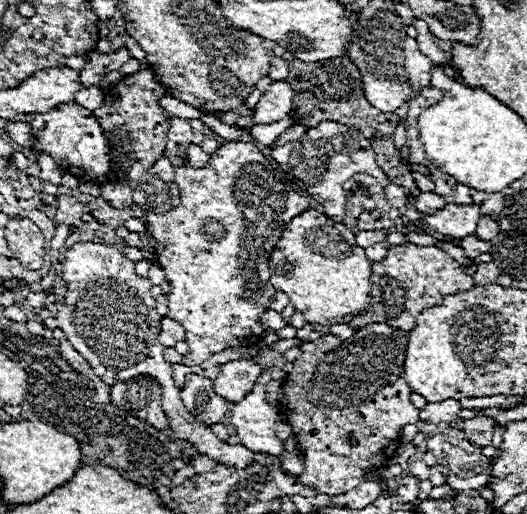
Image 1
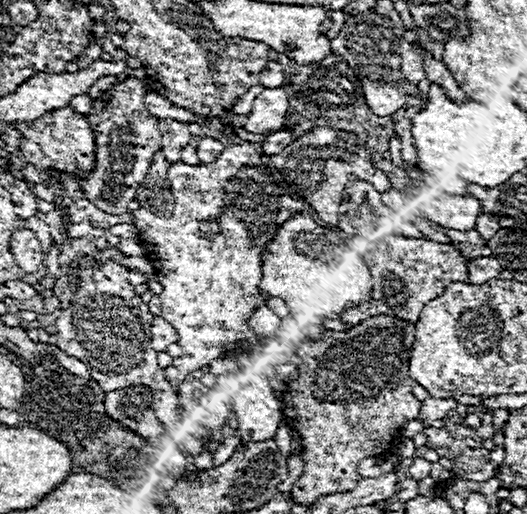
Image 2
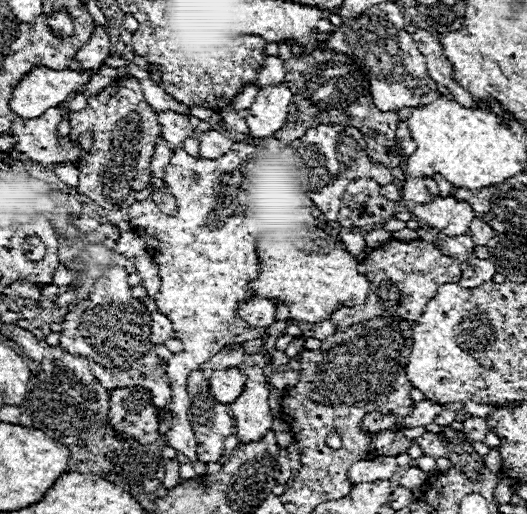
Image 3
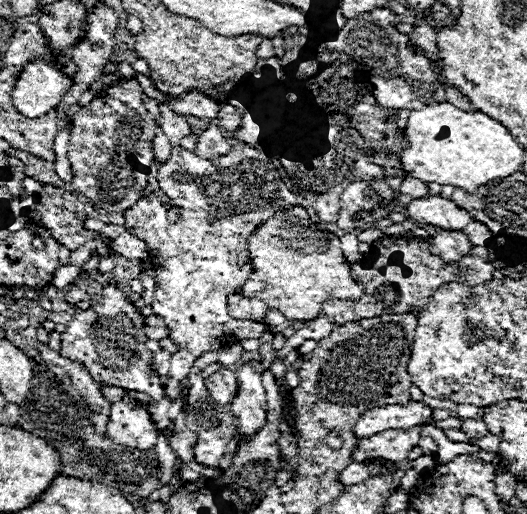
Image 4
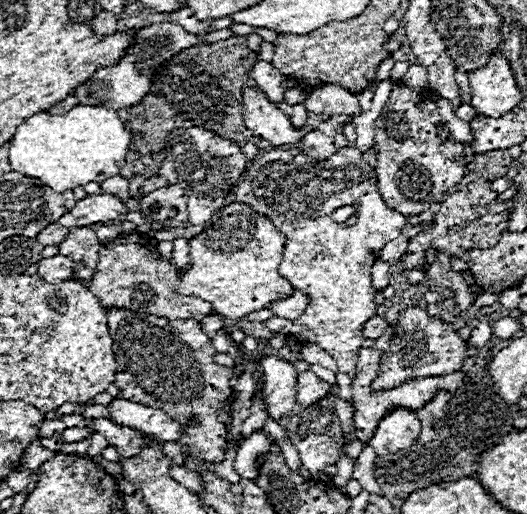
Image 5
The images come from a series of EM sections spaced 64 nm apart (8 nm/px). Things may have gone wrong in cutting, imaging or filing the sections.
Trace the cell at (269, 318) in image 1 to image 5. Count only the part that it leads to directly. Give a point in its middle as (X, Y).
(292, 308)

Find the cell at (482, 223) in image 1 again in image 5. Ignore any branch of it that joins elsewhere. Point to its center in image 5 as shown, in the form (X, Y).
(52, 235)

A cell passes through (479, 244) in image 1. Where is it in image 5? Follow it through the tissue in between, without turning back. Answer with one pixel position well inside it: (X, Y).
(81, 245)

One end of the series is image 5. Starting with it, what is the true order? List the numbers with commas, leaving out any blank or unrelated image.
5, 4, 3, 2, 1

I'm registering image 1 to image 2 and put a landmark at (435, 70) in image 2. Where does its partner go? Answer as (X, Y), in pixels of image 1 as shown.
(438, 65)

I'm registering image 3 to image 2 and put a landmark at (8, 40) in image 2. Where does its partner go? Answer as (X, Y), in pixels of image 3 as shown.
(11, 36)

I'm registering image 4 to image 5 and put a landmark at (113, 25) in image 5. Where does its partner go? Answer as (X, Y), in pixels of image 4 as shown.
(413, 25)

